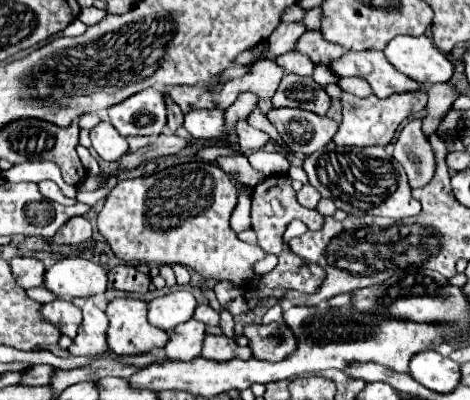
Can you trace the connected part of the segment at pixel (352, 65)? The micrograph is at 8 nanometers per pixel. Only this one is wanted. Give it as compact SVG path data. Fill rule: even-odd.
M348 51L342 57L332 59L328 67L338 77L356 75L366 79L374 95L378 97L420 89L418 81L412 81L410 77L404 77L404 73L392 69L392 65L388 65L388 59L384 59L382 51L360 51L360 53Z

